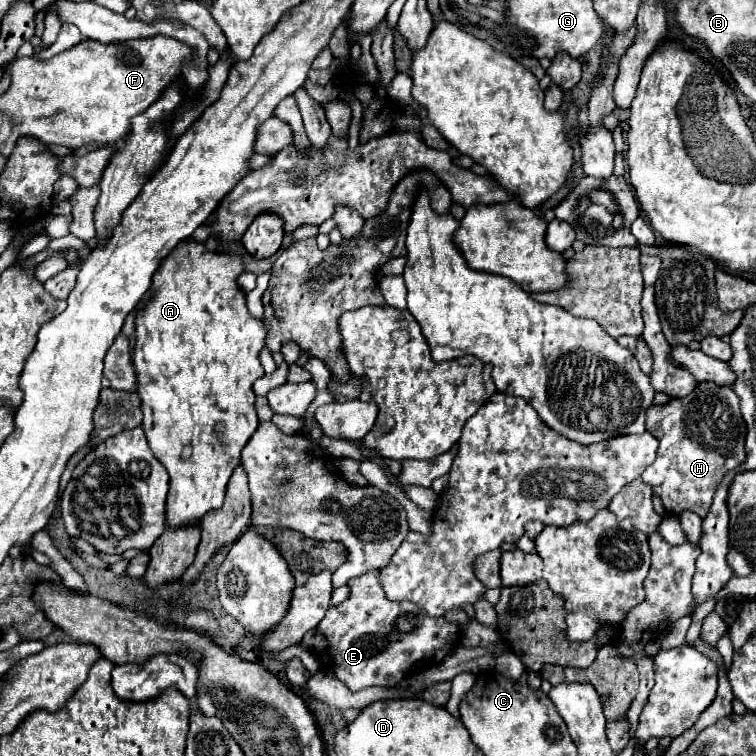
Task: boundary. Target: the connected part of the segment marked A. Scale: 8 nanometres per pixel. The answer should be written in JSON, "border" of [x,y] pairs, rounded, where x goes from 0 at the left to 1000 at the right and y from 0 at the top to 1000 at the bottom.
{"border":[[[249,316],[249,319],[241,319],[230,332],[228,337],[222,337],[212,353],[212,358],[206,358],[204,364],[204,372],[201,372],[201,382],[204,382],[204,393],[198,396],[198,401],[183,411],[180,417],[180,456],[177,456],[177,483],[180,483],[180,493],[183,493],[183,522],[188,528],[188,566],[196,578],[196,586],[201,591],[201,599],[212,607],[212,612],[222,620],[225,626],[225,649],[222,649],[222,660],[220,660],[220,692],[222,692],[222,700],[212,708],[212,713],[198,724],[198,747],[196,747],[196,755],[190,758],[190,771],[198,776],[198,779],[209,779],[212,774],[217,771],[228,771],[228,769],[235,769],[243,755],[254,747],[257,742],[257,731],[259,731],[259,724],[262,724],[262,697],[249,697],[249,694],[265,694],[267,692],[267,684],[275,679],[275,676],[286,676],[296,668],[296,655],[299,655],[299,642],[310,620],[317,615],[317,599],[323,594],[323,589],[331,583],[331,578],[336,575],[336,570],[341,567],[341,552],[339,552],[339,538],[336,538],[336,530],[339,530],[339,522],[333,517],[333,509],[341,499],[349,496],[349,488],[344,483],[344,464],[349,459],[349,448],[352,448],[352,438],[349,438],[349,430],[336,422],[331,414],[328,414],[328,406],[325,406],[325,390],[323,385],[315,380],[312,369],[315,364],[323,358],[323,351],[320,351],[320,340],[315,337],[291,337],[291,335],[280,335],[275,332],[270,324]]]}

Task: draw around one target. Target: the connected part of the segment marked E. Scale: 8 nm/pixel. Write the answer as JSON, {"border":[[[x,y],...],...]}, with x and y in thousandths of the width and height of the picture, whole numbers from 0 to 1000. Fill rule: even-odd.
{"border":[[[500,753],[460,769],[463,787],[455,798],[437,803],[426,824],[407,835],[394,851],[418,852],[429,880],[463,911],[503,906],[521,909],[524,901],[566,880],[582,877],[606,851],[608,832],[587,816],[566,816],[542,795],[513,795],[500,766]]]}

